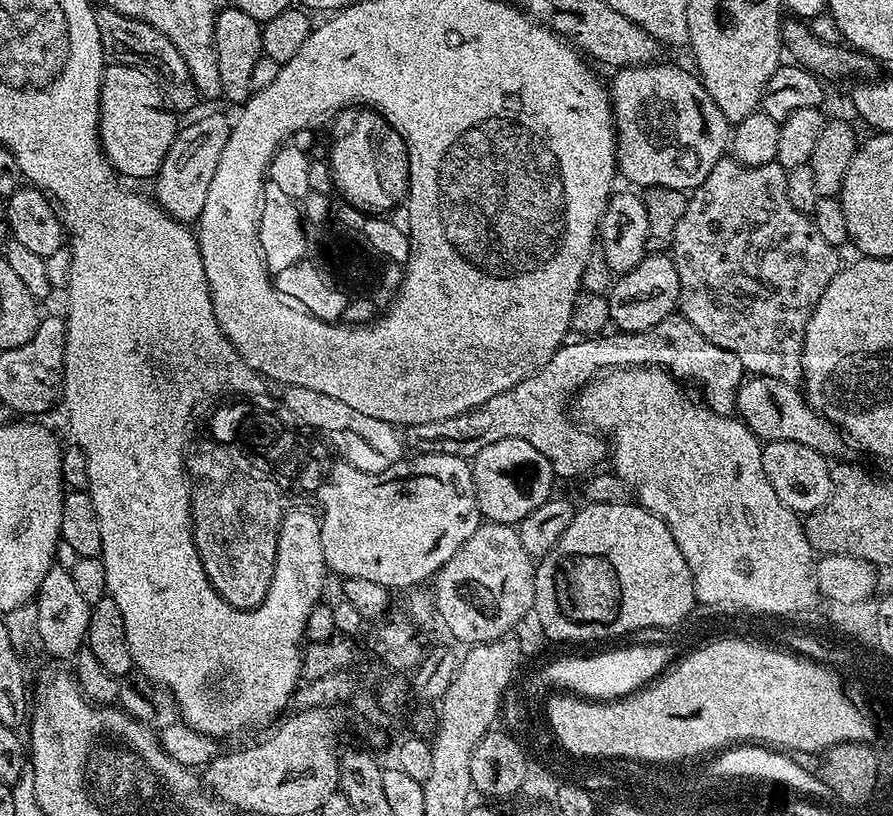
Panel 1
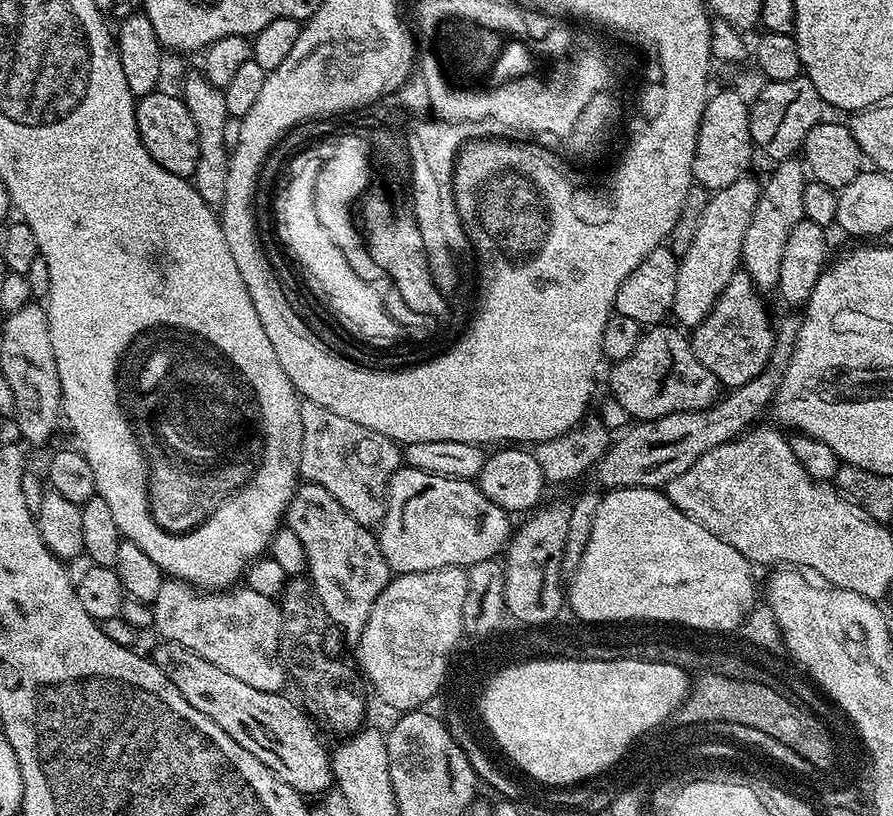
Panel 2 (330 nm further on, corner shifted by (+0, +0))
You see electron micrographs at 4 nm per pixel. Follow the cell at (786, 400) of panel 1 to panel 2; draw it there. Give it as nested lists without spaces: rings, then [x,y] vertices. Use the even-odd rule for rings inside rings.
[[[649,327],[641,335],[638,346],[634,346],[630,358],[622,358],[611,365],[612,373],[608,376],[608,384],[612,387],[612,396],[626,415],[633,416],[633,421],[653,420],[679,412],[701,412],[703,408],[712,407],[721,395],[721,384],[714,378],[714,374],[710,374],[710,370],[706,370],[706,366],[702,366],[702,362],[698,362],[691,339],[679,327],[668,327]]]

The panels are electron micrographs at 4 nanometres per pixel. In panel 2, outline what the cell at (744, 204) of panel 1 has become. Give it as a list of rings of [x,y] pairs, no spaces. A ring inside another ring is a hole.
[[[737,270],[730,282],[726,282],[726,290],[722,290],[714,302],[710,314],[706,314],[697,328],[691,329],[692,349],[698,362],[702,362],[725,389],[731,390],[750,382],[750,378],[758,378],[770,358],[774,320],[760,305],[759,295],[761,293],[747,272]]]

